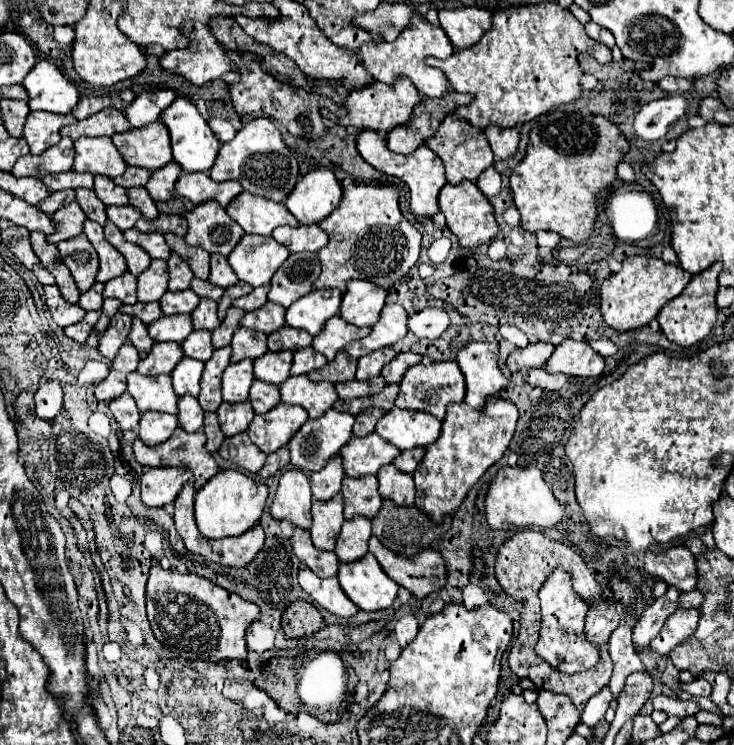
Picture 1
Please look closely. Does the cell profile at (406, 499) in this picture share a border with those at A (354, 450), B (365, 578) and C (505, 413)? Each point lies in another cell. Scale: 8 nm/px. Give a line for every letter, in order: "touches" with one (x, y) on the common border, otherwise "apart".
A: touches (383, 466)
B: apart
C: touches (415, 488)

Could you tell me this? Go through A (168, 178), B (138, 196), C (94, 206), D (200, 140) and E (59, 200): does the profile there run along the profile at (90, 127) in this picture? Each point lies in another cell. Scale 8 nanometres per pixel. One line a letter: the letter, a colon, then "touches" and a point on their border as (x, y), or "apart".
A: apart
B: apart
C: apart
D: apart
E: apart

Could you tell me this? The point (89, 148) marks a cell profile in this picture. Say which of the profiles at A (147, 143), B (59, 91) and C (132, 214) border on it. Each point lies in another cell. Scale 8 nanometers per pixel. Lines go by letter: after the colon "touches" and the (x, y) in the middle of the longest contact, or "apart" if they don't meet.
A: touches (118, 151)
B: apart
C: apart

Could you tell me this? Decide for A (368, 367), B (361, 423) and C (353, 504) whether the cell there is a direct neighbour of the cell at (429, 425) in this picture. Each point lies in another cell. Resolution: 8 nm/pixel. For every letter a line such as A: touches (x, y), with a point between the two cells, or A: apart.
A: apart
B: touches (377, 420)
C: apart

